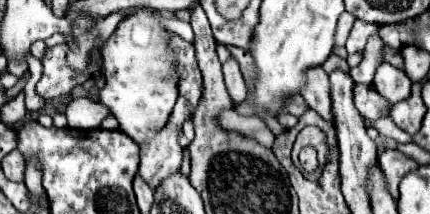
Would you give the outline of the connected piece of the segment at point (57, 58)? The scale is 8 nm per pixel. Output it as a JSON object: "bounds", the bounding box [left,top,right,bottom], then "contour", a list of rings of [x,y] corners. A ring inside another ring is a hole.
{"bounds":[36,44,82,100],"contour":[[[58,44],[54,48],[46,48],[42,64],[44,74],[36,84],[36,94],[46,100],[66,96],[74,86],[82,84],[82,78],[78,78],[78,74],[66,66],[66,46]]]}

